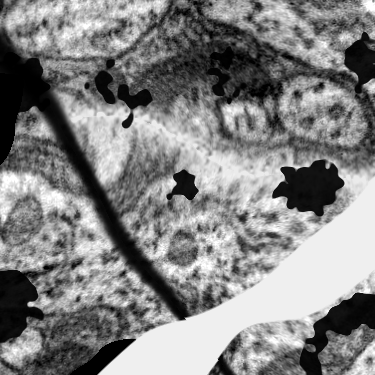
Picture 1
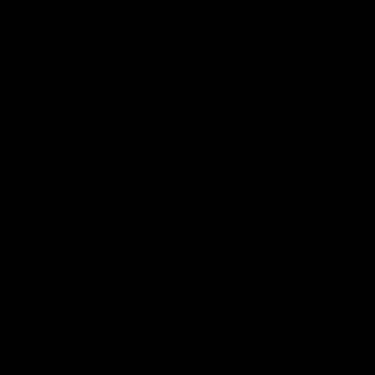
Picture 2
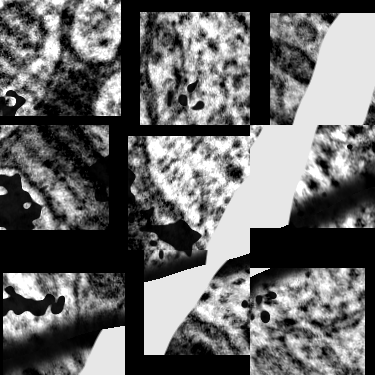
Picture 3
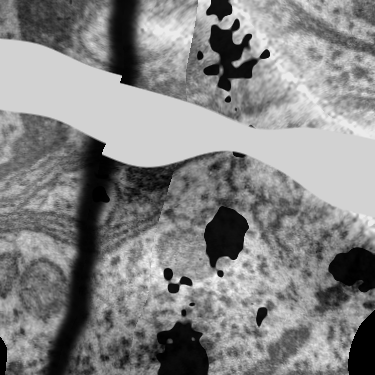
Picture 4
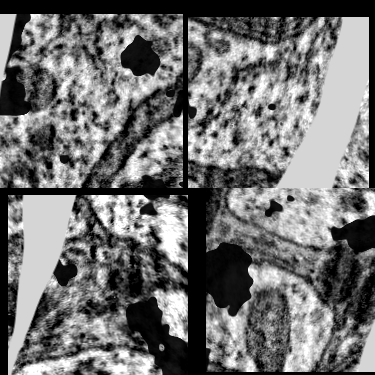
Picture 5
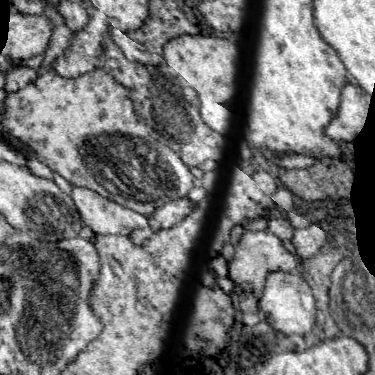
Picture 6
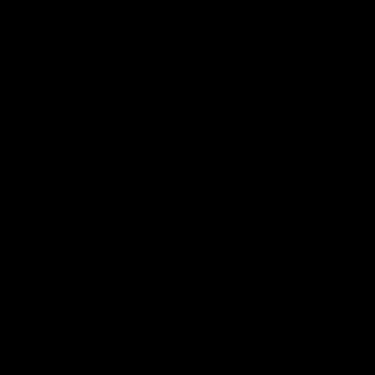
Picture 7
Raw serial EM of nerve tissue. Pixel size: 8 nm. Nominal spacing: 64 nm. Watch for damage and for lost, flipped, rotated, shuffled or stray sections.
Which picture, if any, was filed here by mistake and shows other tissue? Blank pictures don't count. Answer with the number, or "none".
6

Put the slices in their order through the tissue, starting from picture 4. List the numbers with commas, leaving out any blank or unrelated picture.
4, 5, 1, 3

